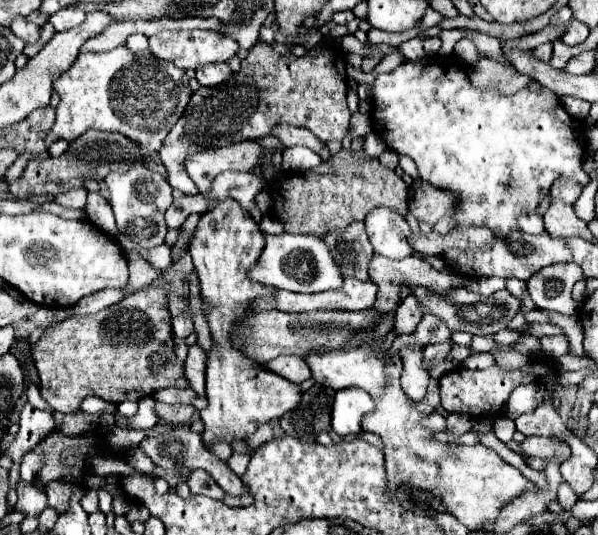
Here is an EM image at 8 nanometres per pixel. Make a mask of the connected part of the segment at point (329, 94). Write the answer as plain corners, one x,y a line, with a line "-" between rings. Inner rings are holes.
259,41
251,49
249,57
243,59
241,71
227,83
201,87
193,93
181,121
163,141
159,155
167,169
169,185
187,195
197,195
197,187
185,171
185,159
193,151
211,149
213,143
229,145
245,139
261,139
271,135
273,127
281,123
307,127
323,141
341,141
349,129
351,117
345,99
345,75
345,61
333,49
321,51
317,59
309,59
309,55
305,55
291,61
275,53
269,43
-
337,61
341,61
341,73

